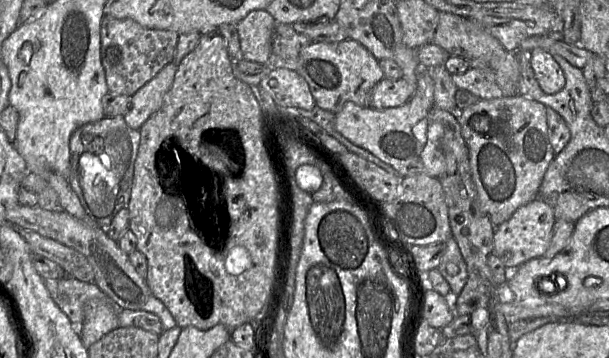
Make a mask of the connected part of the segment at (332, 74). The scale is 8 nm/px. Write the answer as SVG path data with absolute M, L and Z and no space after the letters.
M351 38L332 43L311 42L300 51L296 71L308 83L316 106L333 113L338 113L348 101L371 107L371 91L384 78L379 61Z

